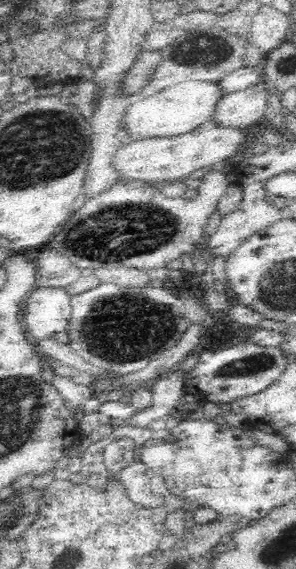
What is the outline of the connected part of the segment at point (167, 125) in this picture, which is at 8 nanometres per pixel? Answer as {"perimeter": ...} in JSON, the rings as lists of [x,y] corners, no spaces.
{"perimeter":[[[181,82],[179,85],[163,90],[155,96],[142,96],[139,102],[133,102],[123,116],[123,128],[131,140],[137,138],[171,138],[192,132],[201,124],[210,122],[215,106],[223,95],[217,84],[211,82]]]}

